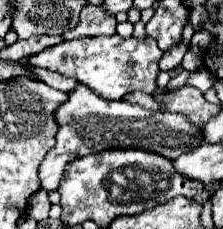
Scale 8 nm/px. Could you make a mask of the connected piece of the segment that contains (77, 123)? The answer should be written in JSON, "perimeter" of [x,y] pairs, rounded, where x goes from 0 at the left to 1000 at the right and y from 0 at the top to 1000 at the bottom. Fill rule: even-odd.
{"perimeter":[[[354,371],[327,406],[309,406],[309,441],[256,476],[256,546],[256,633],[175,729],[175,790],[184,825],[202,834],[256,834],[291,721],[363,677],[408,677],[471,651],[659,651],[758,694],[794,694],[910,624],[901,555],[865,546],[821,493],[641,485],[641,467],[587,459],[552,432],[462,432],[381,371]]]}

